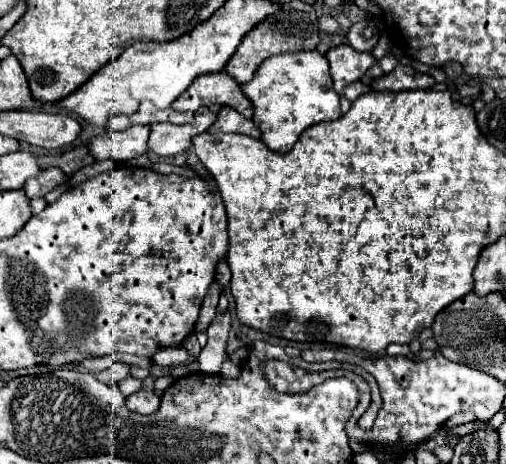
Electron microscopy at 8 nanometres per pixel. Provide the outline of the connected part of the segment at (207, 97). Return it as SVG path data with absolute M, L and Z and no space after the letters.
M225 71L213 73L209 77L197 77L193 85L173 101L173 109L177 111L197 111L203 105L229 105L243 117L253 117L253 103L241 91L241 85L233 81Z

